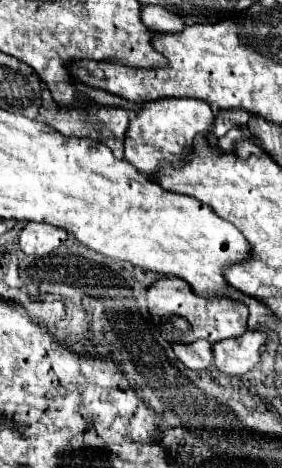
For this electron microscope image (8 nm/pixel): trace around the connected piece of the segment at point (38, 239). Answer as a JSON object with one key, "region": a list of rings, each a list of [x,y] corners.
{"region":[[[28,222],[20,232],[20,248],[28,256],[46,256],[64,244],[68,232],[44,222]]]}

